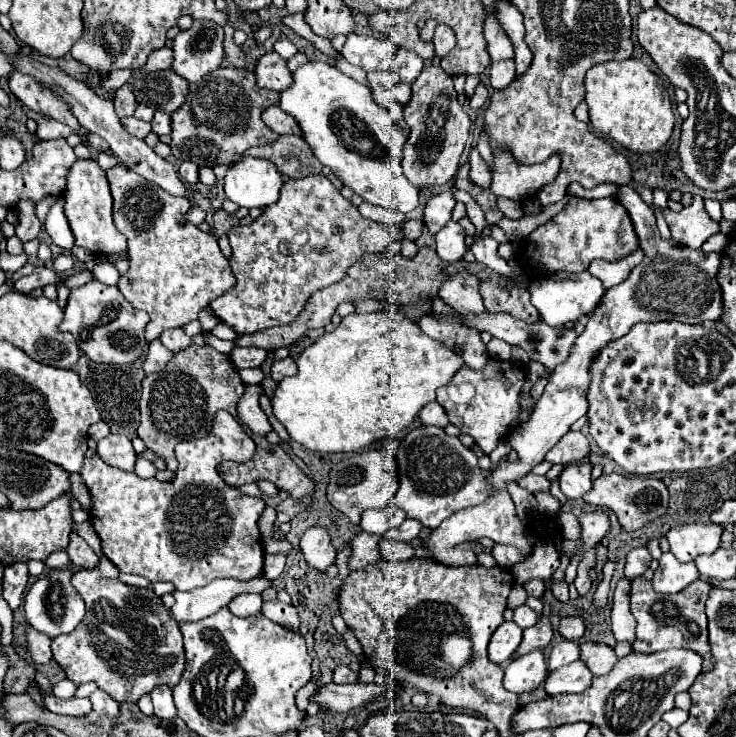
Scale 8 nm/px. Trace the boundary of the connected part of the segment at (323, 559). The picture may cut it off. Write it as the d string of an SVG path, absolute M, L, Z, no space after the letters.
M310 526L300 538L300 550L308 564L320 572L324 572L336 560L336 550L330 542L328 528L324 526Z

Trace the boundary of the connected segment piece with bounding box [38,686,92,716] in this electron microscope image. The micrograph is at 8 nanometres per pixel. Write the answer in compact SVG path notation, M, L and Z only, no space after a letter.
M38 686L40 694L42 694L42 702L44 706L51 712L64 715L64 716L82 716L82 714L88 714L92 710L92 704L88 698L68 698L68 700L60 700L48 692L44 692L40 686Z

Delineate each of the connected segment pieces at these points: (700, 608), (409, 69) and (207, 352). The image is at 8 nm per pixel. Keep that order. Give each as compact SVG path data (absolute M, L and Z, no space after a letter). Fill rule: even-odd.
M634 578L630 590L630 612L638 622L634 650L650 654L668 648L690 648L696 654L702 654L702 666L704 666L702 672L710 672L712 654L708 644L708 628L706 628L706 612L704 612L704 602L708 598L710 588L712 586L708 582L698 580L686 586L686 590L678 594L656 594L650 582L642 578Z
M404 48L398 50L396 74L400 76L400 80L404 84L412 84L414 78L418 78L418 74L422 72L422 68L424 68L424 60L418 54L414 54L410 50L404 50Z
M190 346L166 364L164 370L148 374L142 380L140 396L140 426L138 436L144 440L146 448L162 458L167 469L176 471L178 461L174 448L182 440L202 438L210 432L214 414L226 410L236 414L236 402L244 394L244 382L234 368L228 354L214 350L212 346Z

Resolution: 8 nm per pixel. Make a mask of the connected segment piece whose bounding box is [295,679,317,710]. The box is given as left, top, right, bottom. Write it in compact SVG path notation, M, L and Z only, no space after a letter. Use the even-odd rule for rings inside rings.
M312 679L306 686L298 690L295 699L300 710L306 710L309 704L309 697L317 691L316 682Z

